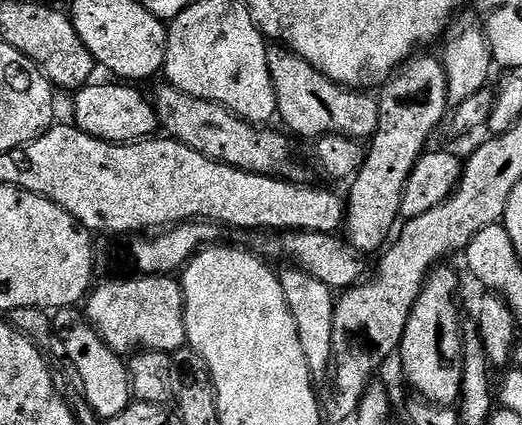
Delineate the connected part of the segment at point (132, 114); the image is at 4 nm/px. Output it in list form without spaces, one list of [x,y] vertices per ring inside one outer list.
[[[119,81],[99,83],[80,87],[74,92],[74,126],[89,137],[104,139],[106,143],[134,143],[154,136],[160,130],[159,119],[155,116],[155,104],[138,91],[138,86],[124,85]]]

